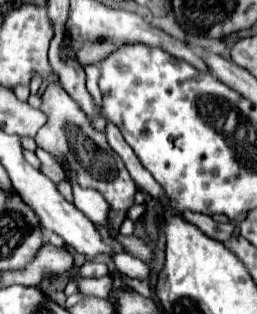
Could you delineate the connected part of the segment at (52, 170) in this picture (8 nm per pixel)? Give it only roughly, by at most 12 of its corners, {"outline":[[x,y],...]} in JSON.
{"outline":[[37,147],[40,171],[55,184],[65,178],[62,167],[49,152]]}

